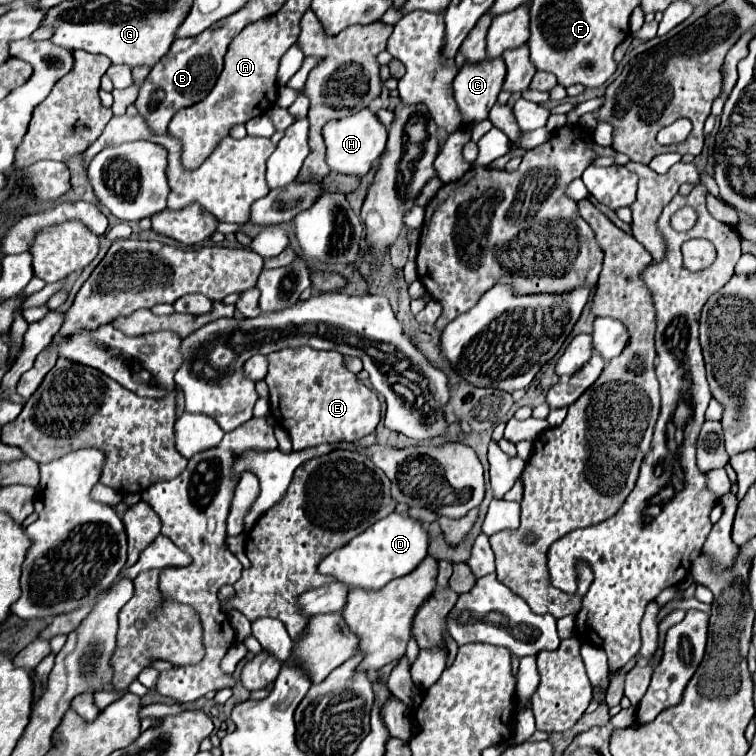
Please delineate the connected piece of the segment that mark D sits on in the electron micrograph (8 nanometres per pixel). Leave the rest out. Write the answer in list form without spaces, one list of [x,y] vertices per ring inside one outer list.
[[[390,513],[376,521],[368,531],[356,535],[348,545],[336,549],[320,563],[320,573],[332,575],[336,581],[344,581],[350,587],[382,589],[388,581],[408,575],[428,555],[428,529],[422,521],[402,513]]]

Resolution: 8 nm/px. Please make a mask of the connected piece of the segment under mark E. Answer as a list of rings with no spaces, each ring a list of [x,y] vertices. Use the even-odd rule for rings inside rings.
[[[308,345],[300,349],[280,349],[268,355],[270,367],[266,375],[266,385],[270,389],[270,413],[286,429],[292,439],[292,449],[302,451],[320,443],[340,443],[340,441],[358,441],[370,435],[380,421],[380,403],[372,389],[358,381],[344,365],[344,355],[338,351],[316,351]]]

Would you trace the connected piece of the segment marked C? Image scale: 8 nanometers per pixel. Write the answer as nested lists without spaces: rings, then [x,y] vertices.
[[[502,57],[486,59],[474,65],[464,63],[454,79],[454,97],[464,115],[466,127],[474,127],[488,117],[488,111],[502,89],[504,77],[506,65]]]

